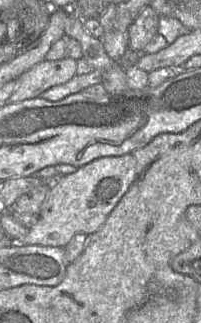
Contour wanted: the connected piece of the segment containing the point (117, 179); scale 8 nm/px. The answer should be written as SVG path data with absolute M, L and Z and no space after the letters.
M129 153L102 157L78 168L73 174L59 176L41 206L38 221L28 229L20 244L64 248L76 235L94 234L127 192L135 174L136 160Z

